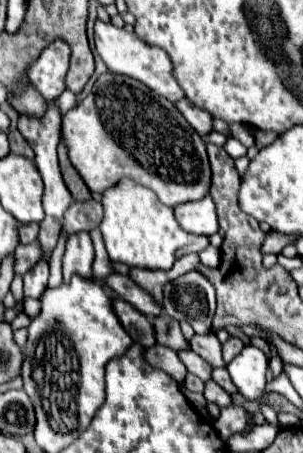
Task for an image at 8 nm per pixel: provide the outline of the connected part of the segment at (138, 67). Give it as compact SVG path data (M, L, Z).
M97 19L95 21L95 49L101 55L101 59L105 61L105 65L109 67L109 71L121 73L127 77L135 77L137 81L145 83L149 89L153 89L157 95L163 95L171 103L177 103L179 99L185 97L183 89L179 87L175 77L171 75L169 55L159 47L147 45L135 33L127 33L125 29L119 29L111 23L103 23Z

